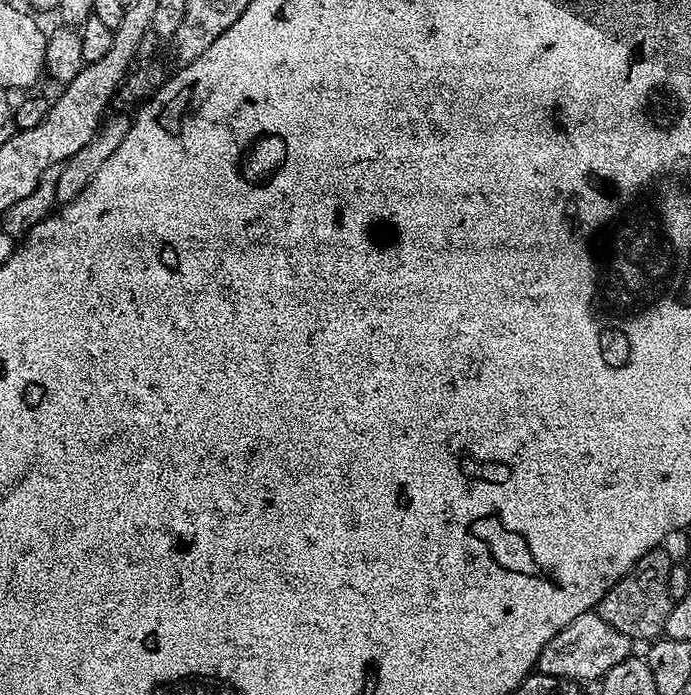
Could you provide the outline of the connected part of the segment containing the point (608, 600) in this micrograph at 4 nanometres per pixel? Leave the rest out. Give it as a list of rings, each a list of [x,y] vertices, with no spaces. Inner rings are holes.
[[[659,548],[646,553],[635,568],[603,595],[596,607],[596,613],[604,622],[638,642],[650,642],[663,633],[674,603],[669,590],[669,572],[673,561],[664,551]]]

